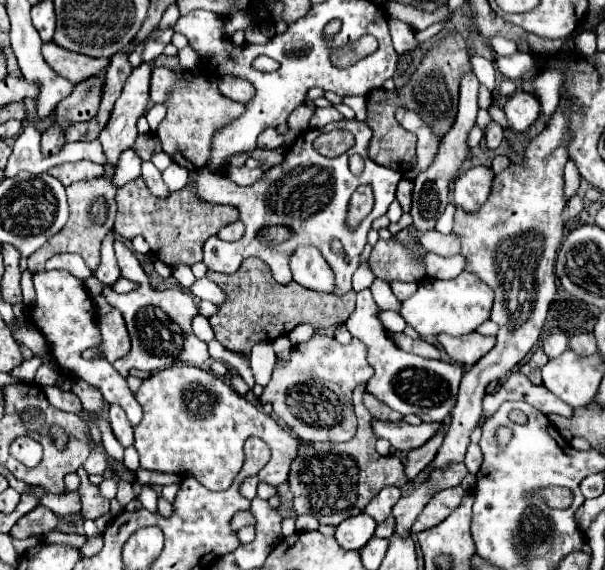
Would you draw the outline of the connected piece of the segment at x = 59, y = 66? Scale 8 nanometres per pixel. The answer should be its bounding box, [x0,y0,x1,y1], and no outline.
[42,43,110,83]

